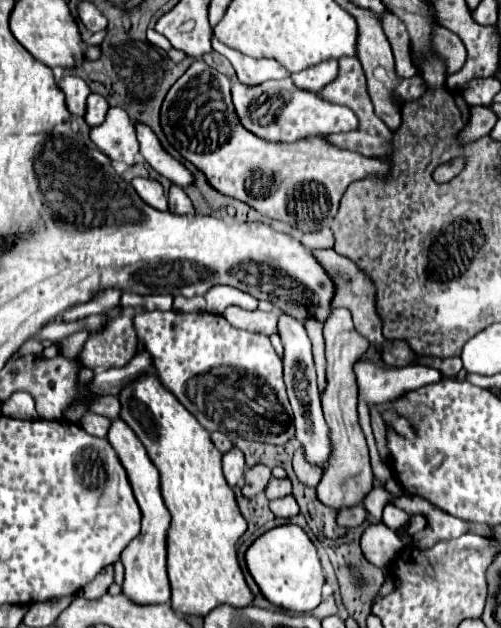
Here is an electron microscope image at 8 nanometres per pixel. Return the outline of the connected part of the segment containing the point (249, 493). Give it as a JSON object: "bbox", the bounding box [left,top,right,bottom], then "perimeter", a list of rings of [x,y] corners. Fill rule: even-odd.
{"bbox":[243,464,271,498],"perimeter":[[[257,464],[257,466],[249,468],[247,474],[245,474],[243,494],[245,494],[247,498],[253,498],[253,496],[261,494],[261,492],[267,488],[269,480],[271,480],[271,468],[267,468],[267,466],[263,466],[263,464]]]}

